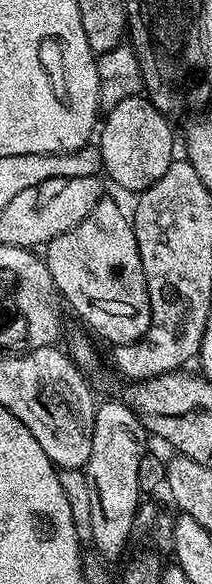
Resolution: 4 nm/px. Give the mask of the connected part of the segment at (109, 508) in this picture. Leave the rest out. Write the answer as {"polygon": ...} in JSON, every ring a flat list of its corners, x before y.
{"polygon":[[115,401,97,404,92,425,92,453,84,470,89,500,92,501,91,544,103,560,110,561,127,554,126,542,138,523,138,508,144,495,136,478,136,469,140,469,140,457,148,453,146,439,146,427,127,403]]}

